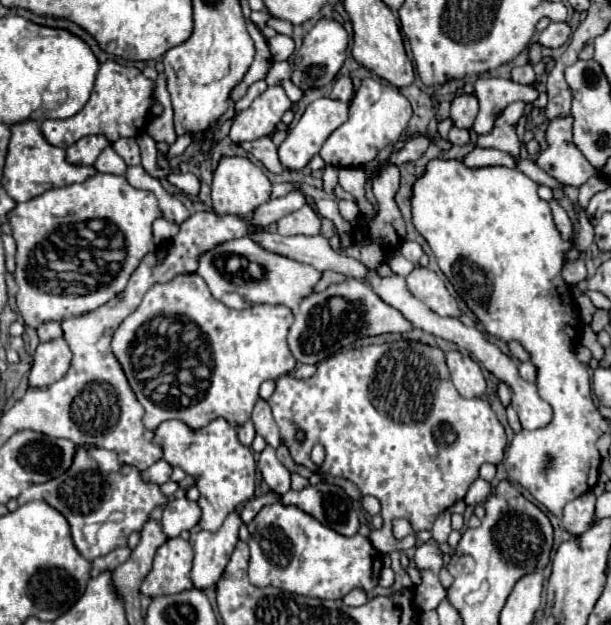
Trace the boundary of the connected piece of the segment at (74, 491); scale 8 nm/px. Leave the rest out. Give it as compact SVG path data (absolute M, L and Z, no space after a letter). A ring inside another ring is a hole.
M77 445L73 463L71 463L69 471L65 471L65 475L59 475L57 479L49 479L47 483L31 485L17 497L17 501L21 505L27 501L33 501L33 499L43 499L45 503L49 503L61 515L67 517L67 521L71 525L73 543L87 561L103 557L109 551L113 551L115 547L127 545L129 533L141 531L141 527L149 519L151 511L169 501L161 493L157 483L145 483L141 479L141 471L137 471L137 467L125 467L125 463L121 463L117 459L115 451L105 451L103 447L81 447L81 445ZM115 513L121 513L121 517L113 519L113 543L109 543L113 547L91 545L83 535L83 527L85 525L105 525L111 517L115 517Z

